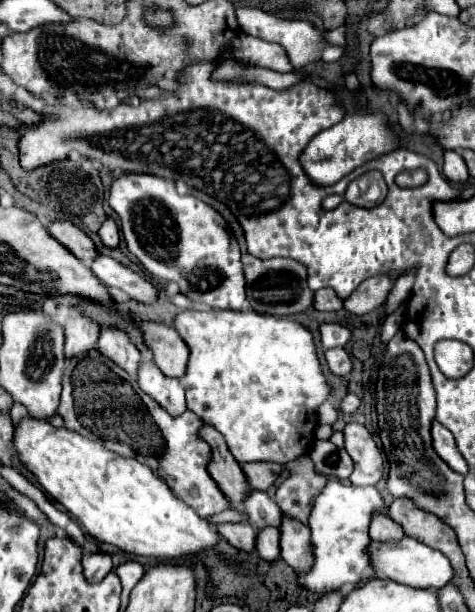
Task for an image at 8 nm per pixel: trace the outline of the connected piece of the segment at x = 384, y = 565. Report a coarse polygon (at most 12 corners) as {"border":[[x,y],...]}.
{"border":[[411,537],[371,541],[375,575],[419,589],[451,583],[443,553]]}

